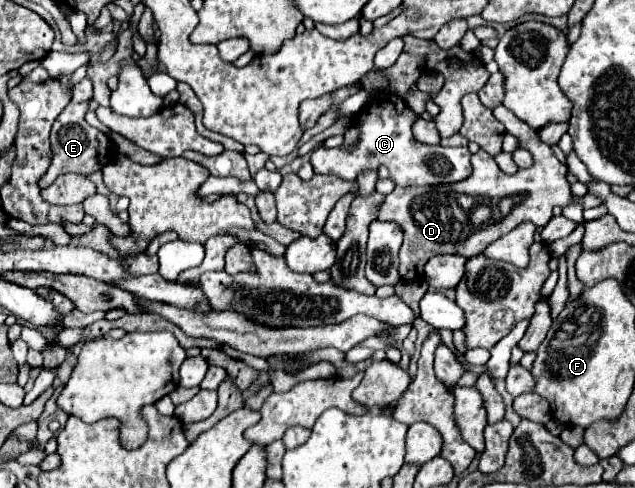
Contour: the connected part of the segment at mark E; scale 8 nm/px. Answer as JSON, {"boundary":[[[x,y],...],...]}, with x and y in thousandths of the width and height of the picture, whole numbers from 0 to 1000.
{"boundary":[[[134,207],[134,211],[109,211],[106,223],[83,252],[83,264],[80,264],[83,326],[80,326],[80,338],[77,338],[74,355],[61,371],[65,387],[71,387],[77,375],[83,375],[87,363],[96,359],[96,355],[121,350],[121,355],[131,355],[131,359],[143,359],[143,355],[162,346],[162,338],[172,338],[178,326],[184,326],[187,314],[184,314],[178,289],[165,273],[159,273],[156,264],[143,260],[134,248],[137,223],[140,223],[140,207]]]}

